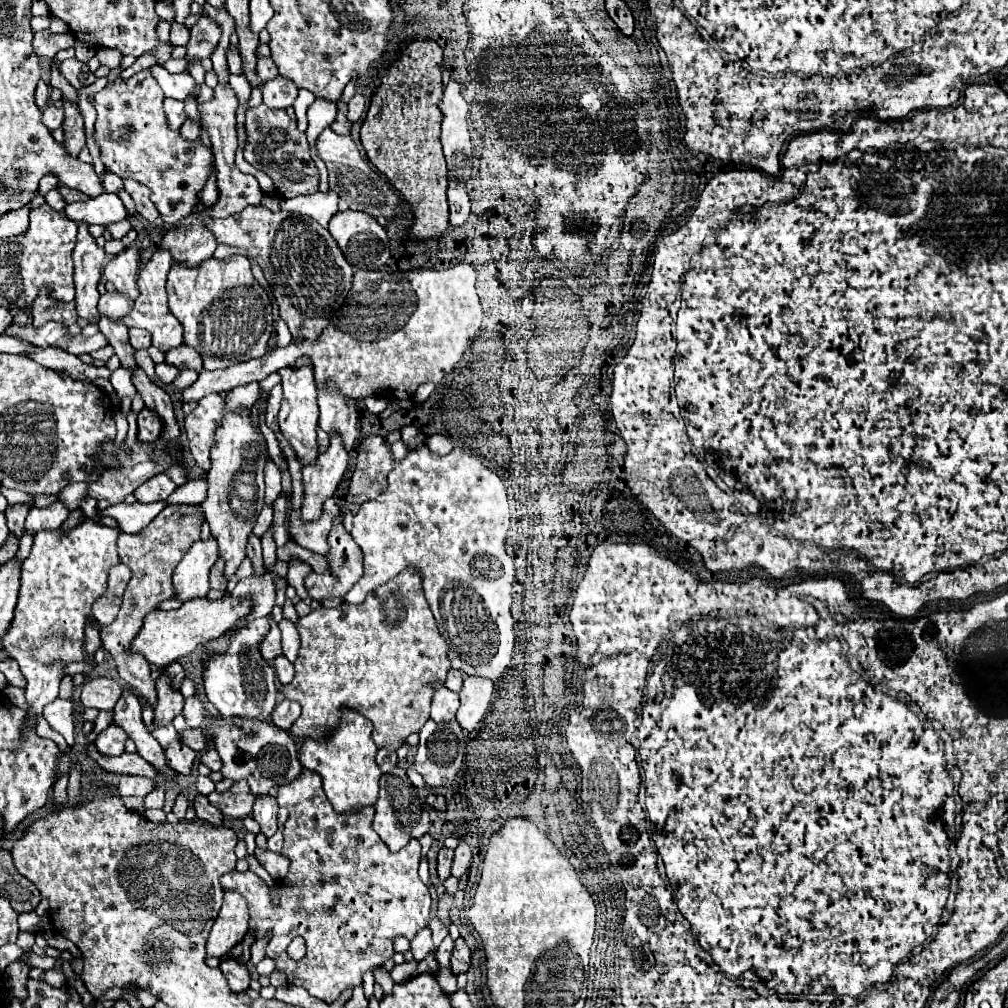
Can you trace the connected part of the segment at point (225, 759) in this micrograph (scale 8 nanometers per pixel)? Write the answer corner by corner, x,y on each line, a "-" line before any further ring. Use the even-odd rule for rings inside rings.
210,719
210,735
222,759
222,775
232,781
246,779
254,795
266,795
274,791
274,787
290,783
290,779
296,779
302,771
292,737
276,725
248,719
-
236,723
242,723
244,727
238,727

